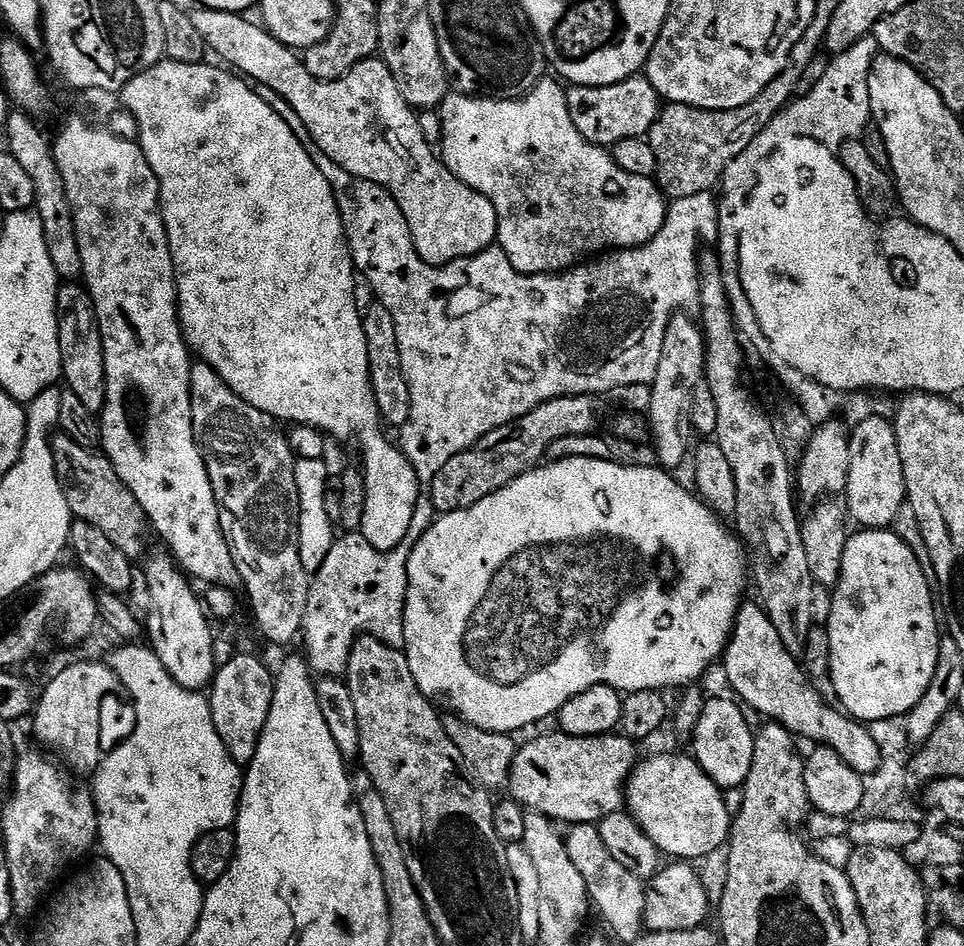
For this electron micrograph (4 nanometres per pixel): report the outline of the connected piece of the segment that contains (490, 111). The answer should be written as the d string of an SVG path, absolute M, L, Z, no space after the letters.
M545 79L532 91L521 96L519 100L485 98L479 94L450 94L442 101L439 108L440 120L444 123L444 152L442 151L444 164L466 186L470 186L492 203L496 211L498 247L504 251L506 258L514 266L514 270L518 270L523 276L566 272L597 254L604 254L609 250L638 248L642 244L649 244L662 230L666 215L666 197L661 192L659 184L655 179L626 173L615 164L611 151L605 150L601 145L590 143L586 138L582 138L582 134L578 134L578 126L574 126L574 118L570 118L565 85L559 79Z

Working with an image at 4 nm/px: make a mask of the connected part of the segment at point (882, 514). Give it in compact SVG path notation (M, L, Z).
M867 416L851 429L850 474L848 475L847 511L864 530L888 530L895 525L898 510L906 502L902 454L898 450L896 425L887 416Z

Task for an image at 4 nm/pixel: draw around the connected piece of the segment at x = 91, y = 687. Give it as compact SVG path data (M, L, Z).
M107 663L72 664L64 668L38 696L34 708L36 736L45 744L45 749L53 748L64 756L63 763L73 768L80 776L91 777L99 768L102 751L99 744L99 710L102 700L120 688L120 680Z

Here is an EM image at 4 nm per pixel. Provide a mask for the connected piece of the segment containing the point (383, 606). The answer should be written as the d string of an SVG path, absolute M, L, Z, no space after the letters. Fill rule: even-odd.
M421 499L416 505L416 513L412 519L412 531L405 540L394 550L379 552L366 542L366 538L359 531L352 530L335 541L326 554L326 562L311 577L308 586L308 605L304 615L304 627L302 629L303 651L306 653L309 668L317 677L326 676L343 677L348 671L350 654L354 642L360 636L373 636L382 643L389 644L392 648L403 649L404 646L404 604L408 594L408 559L414 550L414 546L426 534L434 519L434 509L431 499Z

